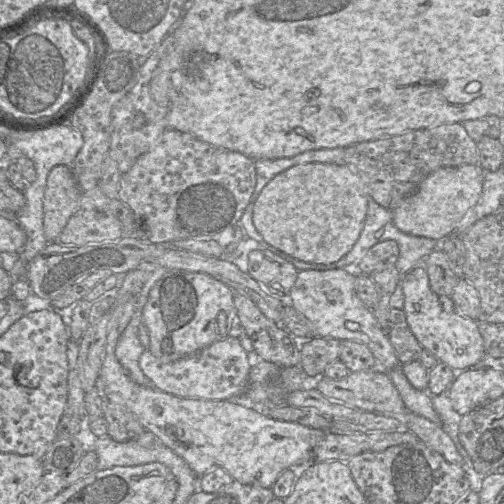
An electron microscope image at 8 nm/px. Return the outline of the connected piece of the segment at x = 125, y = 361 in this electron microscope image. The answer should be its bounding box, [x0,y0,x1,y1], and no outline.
[115,291,154,388]

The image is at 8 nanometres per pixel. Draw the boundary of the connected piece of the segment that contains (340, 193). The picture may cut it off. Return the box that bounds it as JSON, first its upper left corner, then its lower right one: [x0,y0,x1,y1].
[253,163,370,264]

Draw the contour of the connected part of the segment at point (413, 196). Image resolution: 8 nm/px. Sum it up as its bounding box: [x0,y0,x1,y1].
[392,164,485,239]

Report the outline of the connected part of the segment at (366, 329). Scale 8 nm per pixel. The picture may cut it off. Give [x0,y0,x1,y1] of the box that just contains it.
[289,266,400,373]

